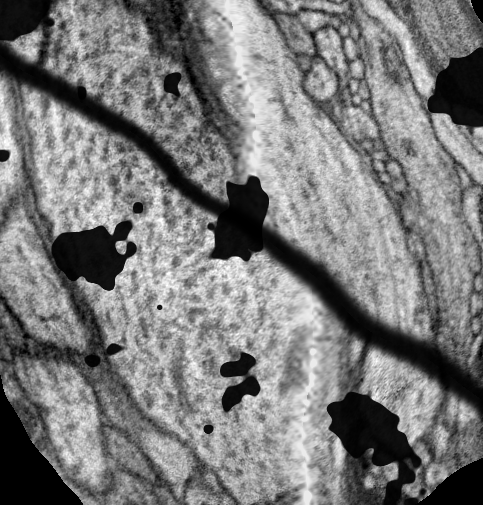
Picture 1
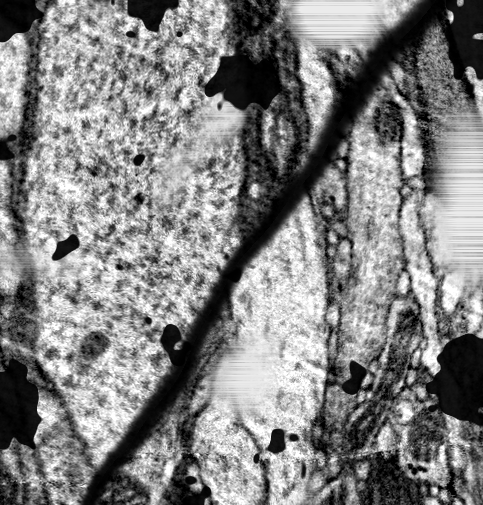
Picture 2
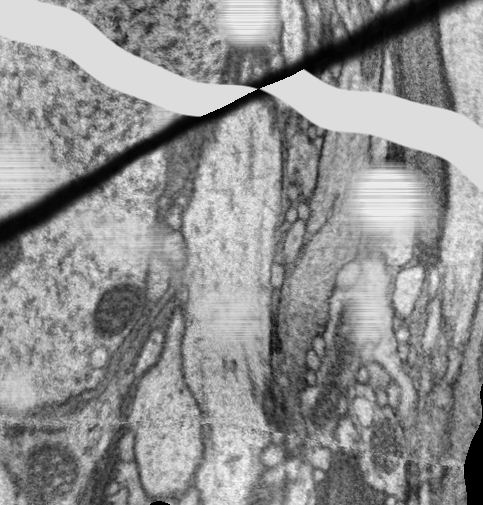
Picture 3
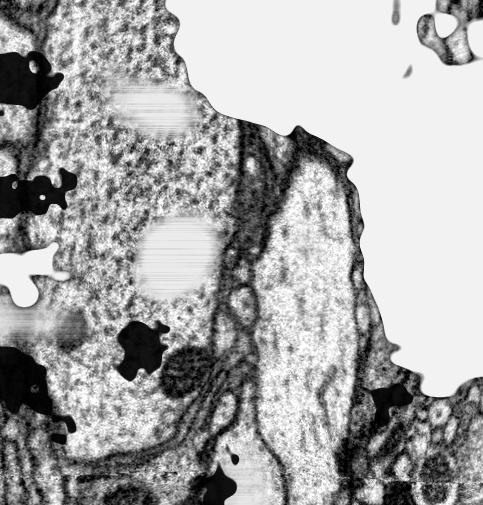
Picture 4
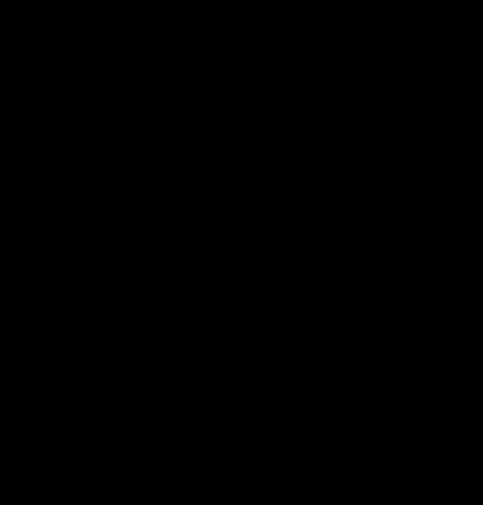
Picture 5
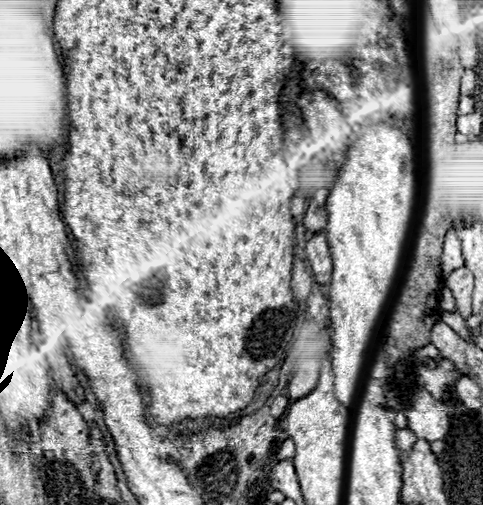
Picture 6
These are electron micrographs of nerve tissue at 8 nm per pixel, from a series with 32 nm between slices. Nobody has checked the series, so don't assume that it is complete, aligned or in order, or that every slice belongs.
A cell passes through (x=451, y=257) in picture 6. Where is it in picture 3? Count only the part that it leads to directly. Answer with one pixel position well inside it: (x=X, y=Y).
(x=347, y=278)

